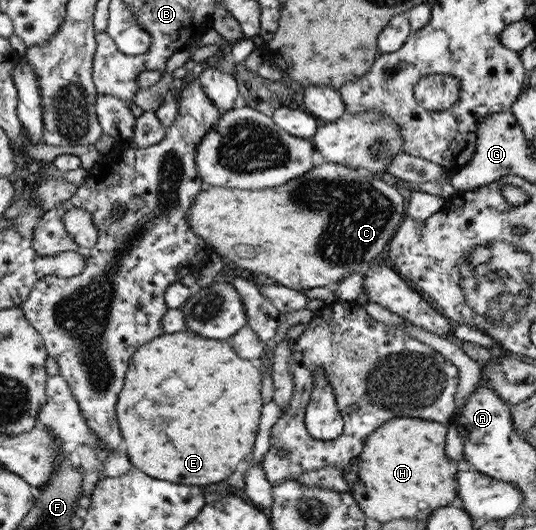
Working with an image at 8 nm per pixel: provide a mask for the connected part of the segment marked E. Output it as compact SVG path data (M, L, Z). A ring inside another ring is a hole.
M180 331L175 333L163 333L153 340L140 346L129 360L123 388L119 393L116 404L116 418L119 430L123 438L124 446L130 463L135 468L155 477L159 480L171 480L173 484L186 484L191 486L207 486L229 478L233 470L237 470L237 464L247 458L247 454L253 452L253 442L259 428L259 416L261 416L261 380L262 374L259 365L255 361L245 360L239 357L229 340L211 339L203 337L195 332Z

